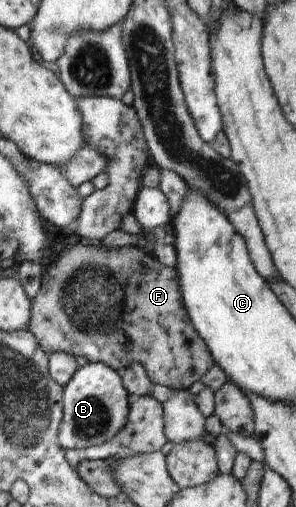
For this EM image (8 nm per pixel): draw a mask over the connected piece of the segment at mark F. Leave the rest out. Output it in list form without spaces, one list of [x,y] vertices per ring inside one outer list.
[[[76,244],[64,248],[43,270],[40,291],[31,299],[28,330],[48,356],[56,352],[86,356],[90,361],[109,365],[116,372],[126,369],[130,363],[138,363],[152,384],[176,390],[188,390],[215,365],[214,357],[188,317],[177,269],[163,265],[153,253],[141,249],[140,244],[122,248]]]

